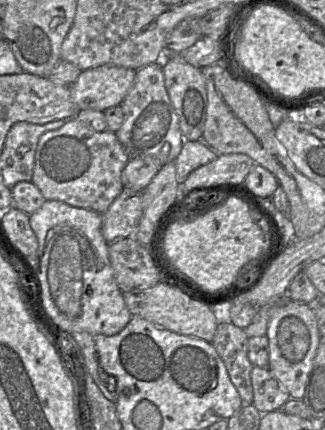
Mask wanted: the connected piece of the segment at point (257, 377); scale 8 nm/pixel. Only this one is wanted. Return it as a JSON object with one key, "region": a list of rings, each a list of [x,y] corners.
{"region":[[[254,366],[251,371],[253,403],[261,414],[280,409],[291,398],[268,367]]]}

